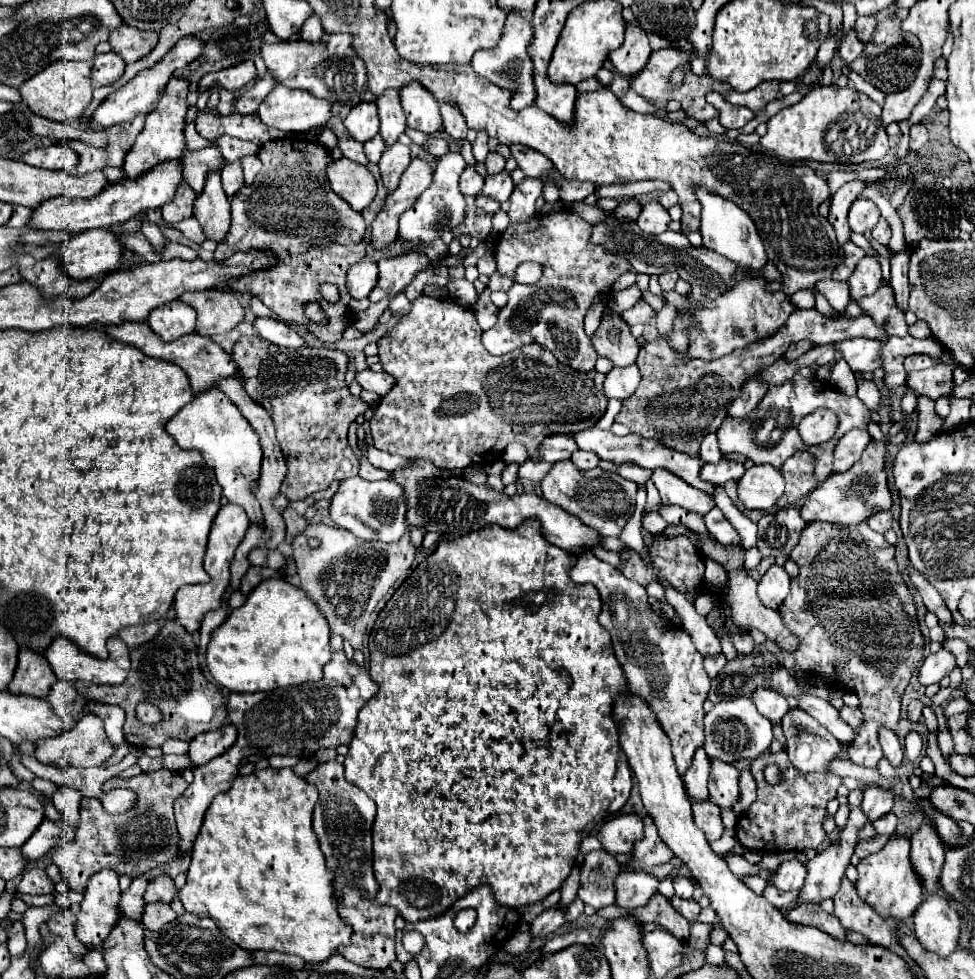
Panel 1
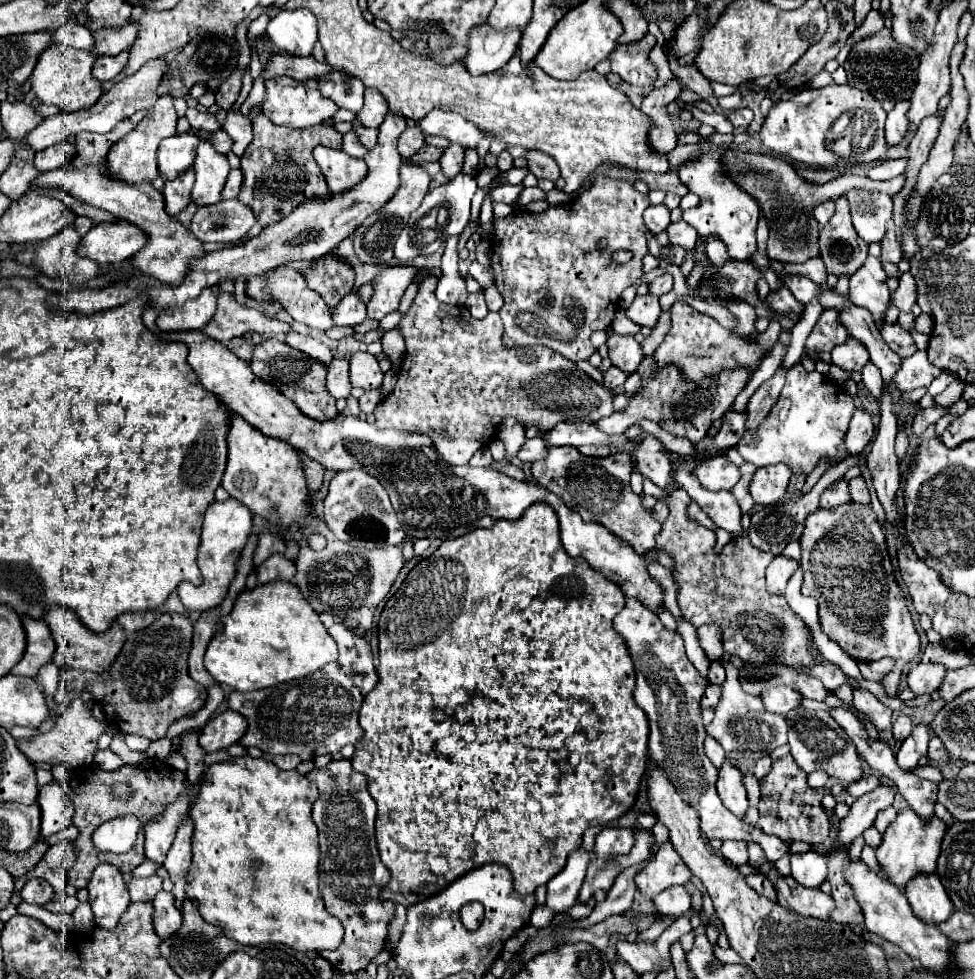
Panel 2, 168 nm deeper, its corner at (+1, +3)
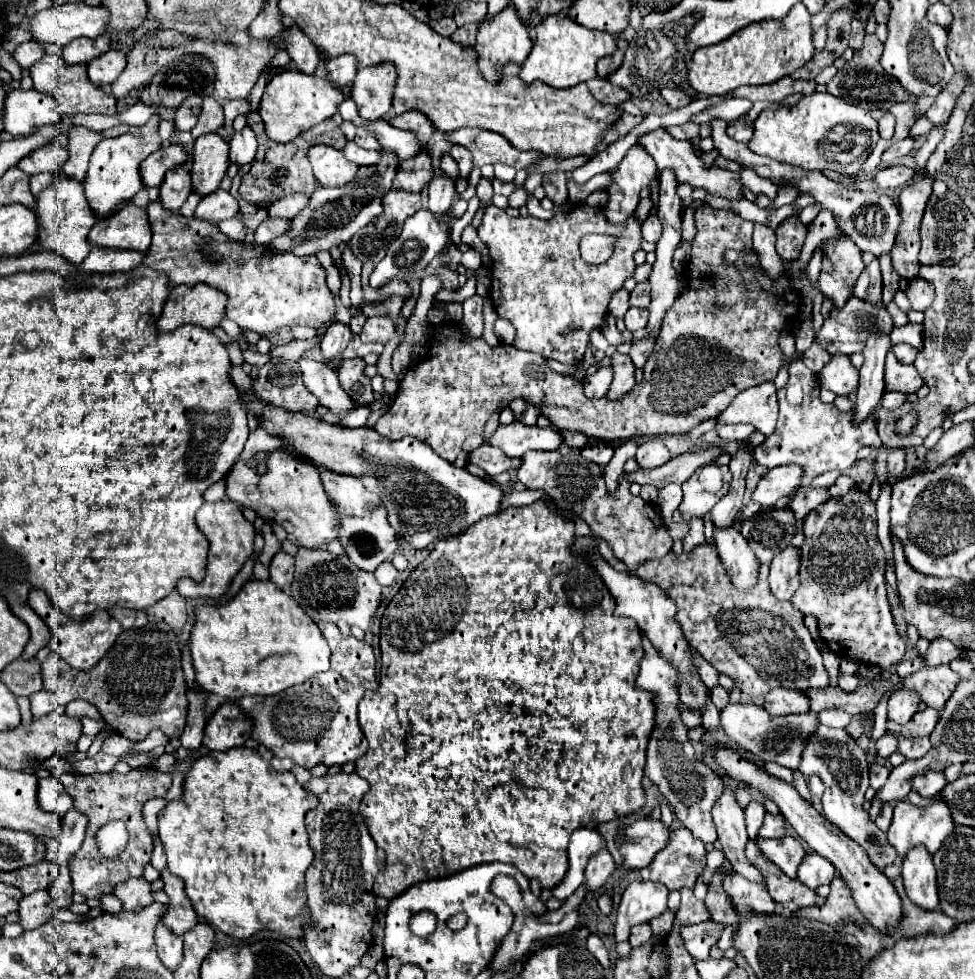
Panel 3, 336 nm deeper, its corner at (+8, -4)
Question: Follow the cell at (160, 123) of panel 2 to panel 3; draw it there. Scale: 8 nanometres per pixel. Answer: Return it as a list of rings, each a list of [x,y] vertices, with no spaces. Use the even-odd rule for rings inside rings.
[[[150,118],[148,124],[136,128],[132,126],[124,136],[118,138],[108,138],[102,140],[90,158],[88,174],[84,178],[84,190],[86,190],[86,200],[90,202],[90,208],[96,212],[100,218],[108,218],[118,204],[130,200],[138,190],[142,190],[142,180],[138,166],[140,162],[150,156],[154,150],[160,148],[160,134],[158,134],[158,118]]]

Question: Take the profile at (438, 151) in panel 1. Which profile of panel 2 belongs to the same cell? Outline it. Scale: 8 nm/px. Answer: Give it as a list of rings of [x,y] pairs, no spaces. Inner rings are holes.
[[[423,145],[423,147],[411,157],[411,163],[415,163],[415,165],[423,165],[423,163],[427,163],[427,161],[439,161],[441,153],[443,153],[443,151],[441,151],[439,147]]]

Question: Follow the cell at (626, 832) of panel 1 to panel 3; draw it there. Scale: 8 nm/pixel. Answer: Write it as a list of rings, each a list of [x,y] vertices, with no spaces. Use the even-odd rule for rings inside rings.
[[[600,850],[598,854],[594,854],[588,864],[586,864],[586,872],[584,872],[584,882],[588,892],[596,892],[600,890],[606,880],[612,876],[614,872],[614,860],[610,856],[610,852]]]

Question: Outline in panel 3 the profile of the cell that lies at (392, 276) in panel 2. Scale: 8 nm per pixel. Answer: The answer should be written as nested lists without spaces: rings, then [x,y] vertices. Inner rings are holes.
[[[368,318],[364,328],[362,328],[362,342],[364,344],[370,344],[370,342],[380,342],[380,344],[386,344],[390,338],[394,336],[394,324],[390,318]]]

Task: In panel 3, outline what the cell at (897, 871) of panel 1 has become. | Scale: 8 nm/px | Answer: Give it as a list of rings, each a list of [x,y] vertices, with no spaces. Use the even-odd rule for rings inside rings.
[[[936,796],[936,798],[932,800],[932,804],[930,804],[930,806],[924,806],[924,808],[914,806],[914,804],[910,804],[908,800],[902,800],[902,802],[898,802],[896,808],[894,808],[894,820],[892,820],[890,828],[888,828],[888,842],[898,850],[898,854],[900,854],[902,858],[906,856],[906,852],[908,852],[910,848],[914,848],[914,846],[918,846],[918,844],[924,844],[924,846],[928,848],[928,852],[934,854],[934,852],[940,848],[942,840],[944,840],[952,830],[954,830],[954,822],[952,822],[950,806],[948,806],[940,796]]]

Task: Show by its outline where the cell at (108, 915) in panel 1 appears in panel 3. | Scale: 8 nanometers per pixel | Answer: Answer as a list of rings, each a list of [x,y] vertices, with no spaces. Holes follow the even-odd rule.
[[[112,894],[102,896],[100,904],[102,904],[102,912],[108,912],[108,914],[118,914],[122,910],[122,902]]]

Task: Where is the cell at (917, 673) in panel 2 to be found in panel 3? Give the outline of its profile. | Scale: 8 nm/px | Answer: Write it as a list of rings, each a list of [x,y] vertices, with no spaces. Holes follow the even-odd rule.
[[[896,692],[888,700],[888,720],[904,726],[912,720],[912,716],[918,712],[920,700],[912,692]]]

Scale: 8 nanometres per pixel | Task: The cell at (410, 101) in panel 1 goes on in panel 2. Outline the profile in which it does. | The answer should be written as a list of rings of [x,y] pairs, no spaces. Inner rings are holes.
[[[435,109],[433,113],[427,113],[419,121],[419,127],[429,135],[441,135],[469,147],[475,147],[477,141],[485,137],[485,133],[481,133],[473,123],[465,121],[461,115],[445,113],[439,109]]]

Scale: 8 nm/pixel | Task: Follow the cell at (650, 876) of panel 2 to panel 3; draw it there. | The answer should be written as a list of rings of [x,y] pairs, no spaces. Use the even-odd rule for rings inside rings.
[[[686,828],[670,832],[670,844],[658,852],[648,868],[642,868],[642,878],[662,882],[668,890],[680,890],[684,886],[694,888],[698,876],[706,870],[704,844],[686,832]]]

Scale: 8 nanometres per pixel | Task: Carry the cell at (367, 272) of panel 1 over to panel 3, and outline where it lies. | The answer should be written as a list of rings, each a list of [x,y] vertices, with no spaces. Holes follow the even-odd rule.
[[[334,322],[326,334],[322,336],[322,342],[320,342],[320,352],[324,356],[324,362],[328,368],[336,370],[338,368],[338,362],[340,362],[340,356],[342,352],[346,350],[348,342],[352,338],[352,332],[348,326],[340,324],[340,322]]]

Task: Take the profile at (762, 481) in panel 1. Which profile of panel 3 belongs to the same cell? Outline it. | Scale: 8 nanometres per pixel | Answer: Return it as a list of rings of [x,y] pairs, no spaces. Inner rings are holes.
[[[798,464],[776,466],[768,474],[762,476],[758,488],[752,494],[752,500],[762,506],[774,506],[774,502],[782,496],[788,496],[800,486],[804,472]]]

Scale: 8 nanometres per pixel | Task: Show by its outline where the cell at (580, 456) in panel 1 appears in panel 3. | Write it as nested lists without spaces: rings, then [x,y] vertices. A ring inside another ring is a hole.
[[[592,442],[582,450],[582,456],[590,462],[598,462],[600,466],[606,466],[614,456],[614,448],[606,442]]]

